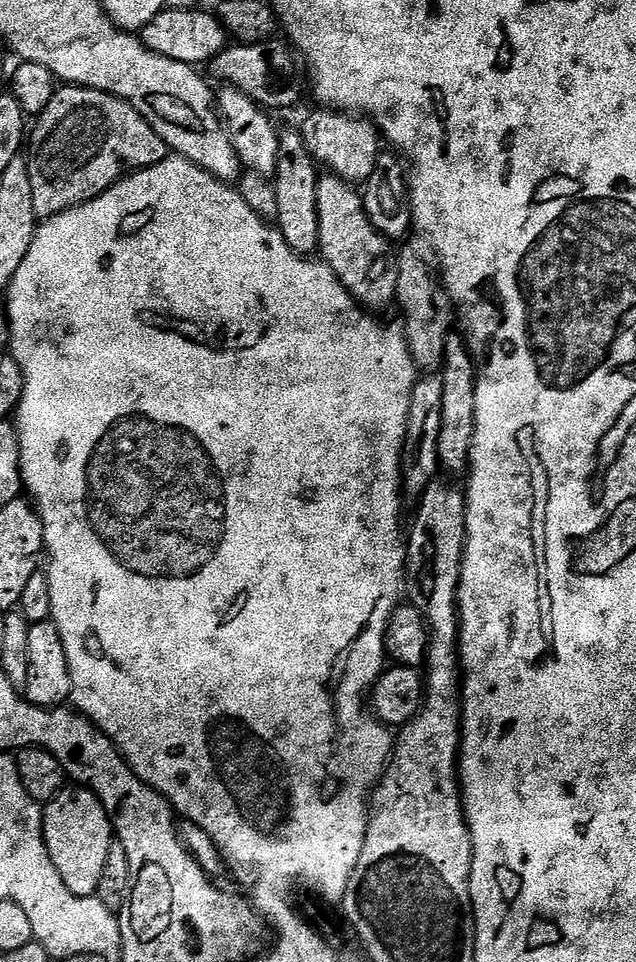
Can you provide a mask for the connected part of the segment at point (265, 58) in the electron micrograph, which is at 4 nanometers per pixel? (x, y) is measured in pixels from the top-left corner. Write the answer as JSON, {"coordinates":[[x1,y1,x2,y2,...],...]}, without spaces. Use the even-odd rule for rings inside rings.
{"coordinates":[[276,38,269,39,263,44,237,43,235,46,225,47,224,51,210,62,211,68,213,81,221,80,221,85,237,88,242,94,246,94,246,98,250,98,265,110,292,108,300,100,302,72,298,67,297,57,287,43,279,44]]}

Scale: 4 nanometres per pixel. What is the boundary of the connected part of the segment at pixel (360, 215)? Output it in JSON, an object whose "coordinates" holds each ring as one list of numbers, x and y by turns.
{"coordinates":[[321,175,318,182,318,234,320,247,318,256,328,269,336,275,338,282,355,298,357,304,365,309,384,308,396,299,398,290,398,270,400,262,398,252,395,252,393,241,387,240,370,222,364,209,364,197,353,185,345,183,340,176]]}

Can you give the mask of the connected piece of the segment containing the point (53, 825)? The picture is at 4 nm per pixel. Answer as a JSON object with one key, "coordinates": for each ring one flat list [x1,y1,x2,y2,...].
{"coordinates":[[65,787,43,805,42,848,72,895,95,897,107,856,114,850,112,820,102,802,88,788]]}

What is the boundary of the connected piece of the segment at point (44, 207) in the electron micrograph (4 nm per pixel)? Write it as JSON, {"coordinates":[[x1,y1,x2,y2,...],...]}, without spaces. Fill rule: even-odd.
{"coordinates":[[79,86,61,87,35,124,36,129,30,132,26,155,30,170,30,191,34,194,34,214,40,222,98,198,125,176,167,160,170,155,166,142,158,138,146,118,134,110,134,106,102,90]]}

